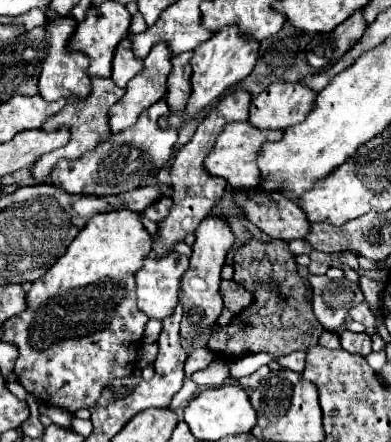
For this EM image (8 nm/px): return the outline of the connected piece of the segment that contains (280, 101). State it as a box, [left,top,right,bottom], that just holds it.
[249,82,317,130]

